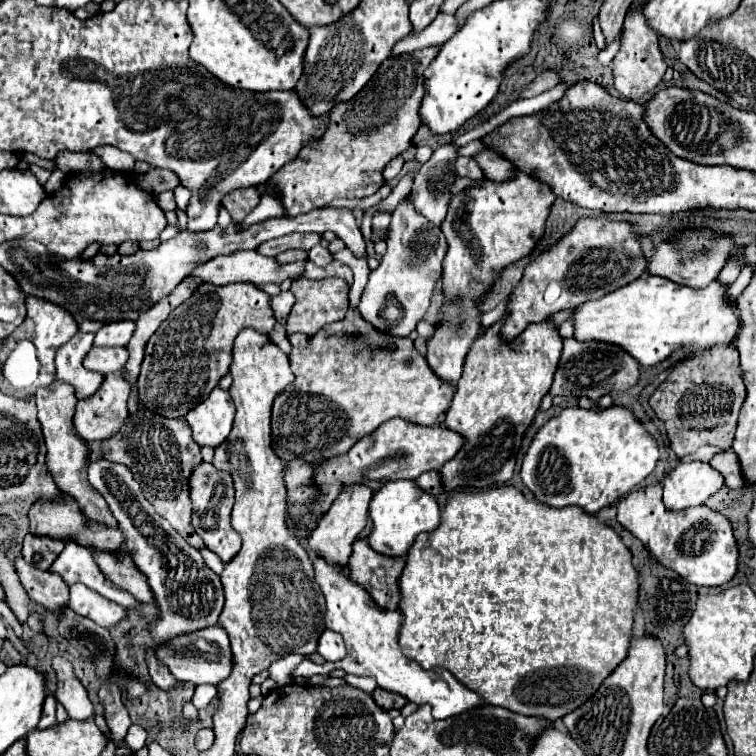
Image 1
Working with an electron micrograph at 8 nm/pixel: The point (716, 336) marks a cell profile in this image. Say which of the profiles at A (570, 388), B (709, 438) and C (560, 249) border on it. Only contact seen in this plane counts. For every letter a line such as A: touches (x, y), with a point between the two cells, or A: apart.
A: touches (611, 343)
B: touches (717, 344)
C: touches (610, 291)

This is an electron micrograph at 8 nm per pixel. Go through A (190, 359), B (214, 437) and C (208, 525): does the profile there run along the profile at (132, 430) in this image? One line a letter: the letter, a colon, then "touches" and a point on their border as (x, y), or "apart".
A: touches (161, 415)
B: touches (191, 434)
C: touches (191, 507)

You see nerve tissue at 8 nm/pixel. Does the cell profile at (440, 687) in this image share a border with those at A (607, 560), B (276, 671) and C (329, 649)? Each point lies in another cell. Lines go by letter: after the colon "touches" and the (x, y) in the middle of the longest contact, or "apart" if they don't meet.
A: touches (434, 667)
B: touches (295, 669)
C: touches (342, 642)

